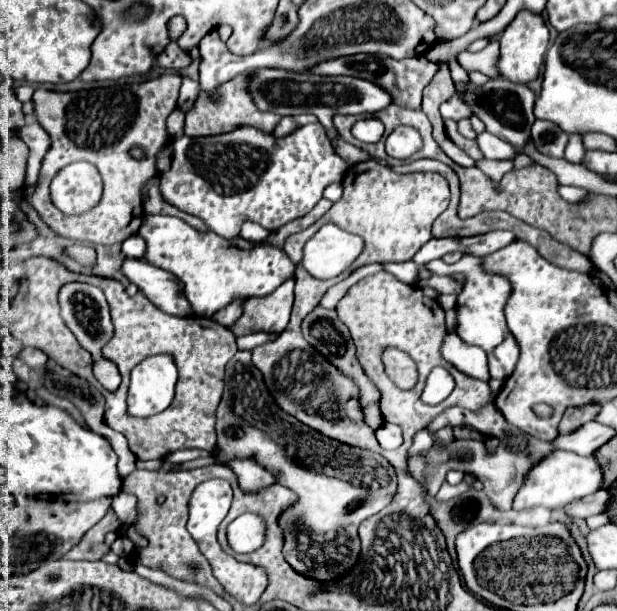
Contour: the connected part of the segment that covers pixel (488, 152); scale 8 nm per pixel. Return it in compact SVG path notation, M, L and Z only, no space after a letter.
M488 132L478 134L476 142L478 142L480 152L484 154L486 160L504 160L504 154L506 154L506 160L514 160L516 154L518 154L514 150L514 146L506 144L504 140L500 140L500 138L496 138L496 136L488 134Z

